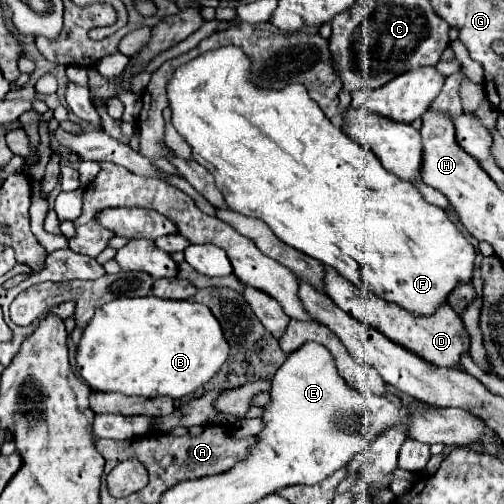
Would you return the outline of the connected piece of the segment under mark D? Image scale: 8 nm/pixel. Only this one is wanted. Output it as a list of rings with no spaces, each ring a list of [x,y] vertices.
[[[325,267],[325,275],[323,275],[323,285],[327,295],[349,315],[357,317],[359,321],[375,327],[377,331],[381,331],[383,335],[387,335],[391,341],[407,347],[409,351],[421,355],[423,359],[441,365],[441,367],[455,367],[459,363],[459,355],[463,351],[469,349],[469,335],[463,327],[461,317],[453,311],[453,307],[445,301],[441,303],[433,315],[415,315],[409,313],[407,309],[399,307],[397,303],[389,303],[383,301],[381,297],[375,297],[373,293],[367,293],[363,289],[359,289],[355,283],[343,279],[335,269]]]

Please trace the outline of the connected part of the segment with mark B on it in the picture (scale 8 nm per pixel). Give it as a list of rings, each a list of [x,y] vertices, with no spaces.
[[[147,295],[141,299],[115,299],[95,311],[93,321],[83,331],[77,349],[77,367],[93,391],[117,391],[123,395],[139,397],[169,395],[173,399],[181,399],[207,383],[221,369],[227,357],[229,343],[219,321],[213,317],[207,305],[195,303],[191,299],[175,301]]]

